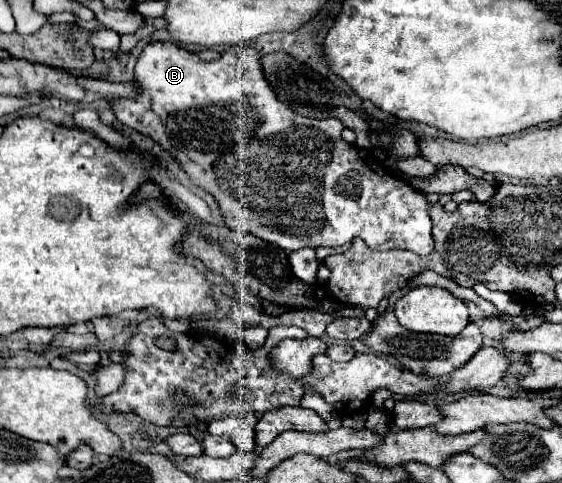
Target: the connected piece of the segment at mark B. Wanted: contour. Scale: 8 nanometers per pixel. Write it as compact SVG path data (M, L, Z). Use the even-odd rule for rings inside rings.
M152 42L149 43L138 61L136 61L136 67L134 67L134 85L138 87L140 91L140 97L138 99L114 99L110 101L112 103L112 109L114 109L114 115L116 119L122 123L122 125L128 125L132 129L136 129L138 133L142 135L148 135L152 137L162 149L166 149L178 163L180 163L180 169L190 177L192 185L204 189L206 193L210 193L218 207L220 207L220 213L226 221L226 225L234 231L240 231L240 233L252 233L260 239L266 239L268 243L274 243L276 247L282 247L286 253L292 253L292 251L298 251L302 247L338 247L338 245L344 245L344 243L350 243L354 237L360 237L370 249L394 249L394 247L400 247L400 249L410 249L418 255L428 255L432 253L434 249L434 239L432 239L432 221L430 221L430 215L428 215L428 207L430 203L426 201L426 197L418 191L414 191L408 183L402 183L402 179L396 179L394 173L390 171L374 171L372 163L378 161L374 157L372 151L368 149L362 149L362 147L356 147L356 145L350 145L346 141L342 141L340 137L340 121L338 119L308 119L308 117L302 117L298 115L296 111L292 111L290 107L286 107L282 101L276 99L274 91L270 89L270 85L266 83L264 75L262 75L262 65L260 65L260 53L252 47L232 47L228 51L222 53L220 59L216 61L202 61L196 53L184 49L173 42ZM150 97L150 109L152 113L160 119L160 127L152 127L152 119L132 119L132 117L140 117L140 115L132 115L132 103L134 101L148 101ZM236 177L240 179L242 177L242 185L236 187Z

